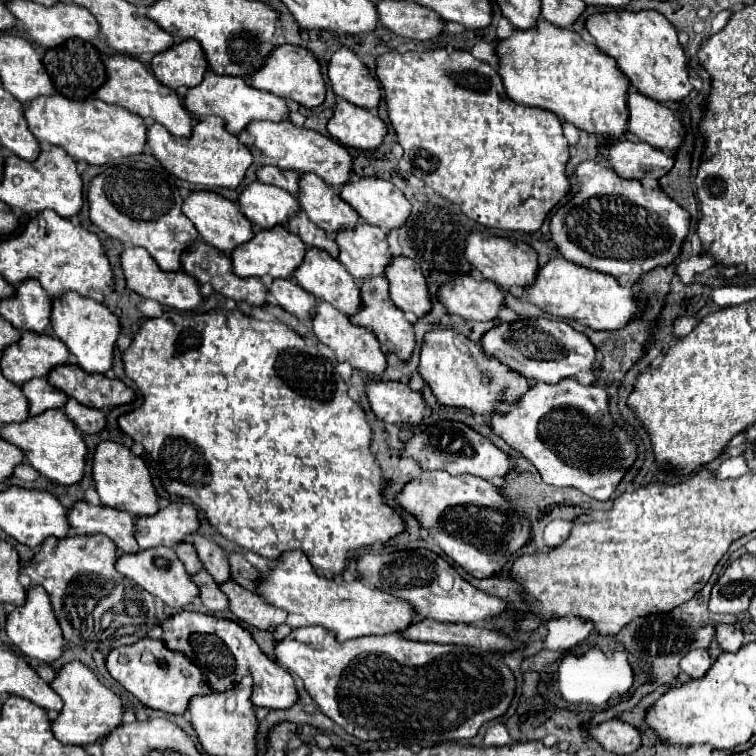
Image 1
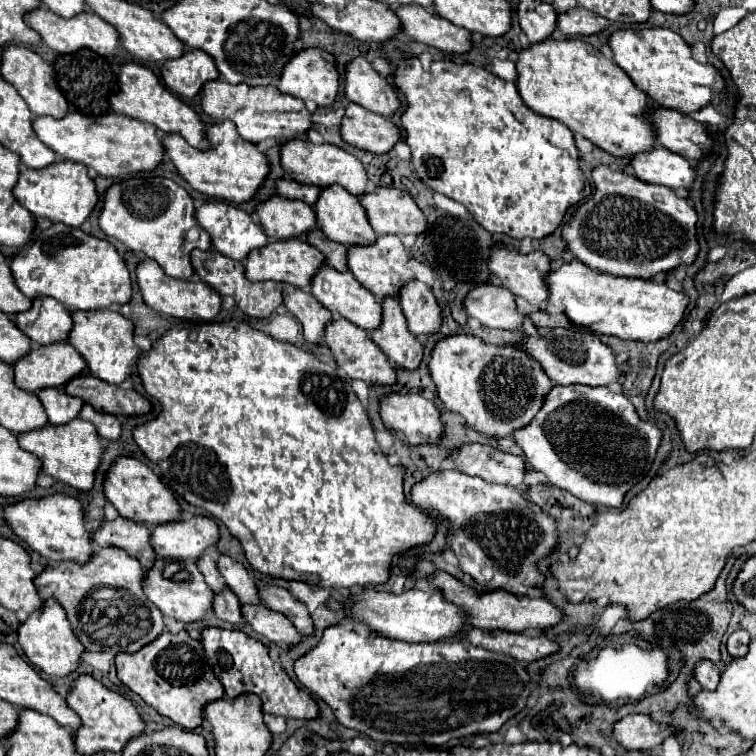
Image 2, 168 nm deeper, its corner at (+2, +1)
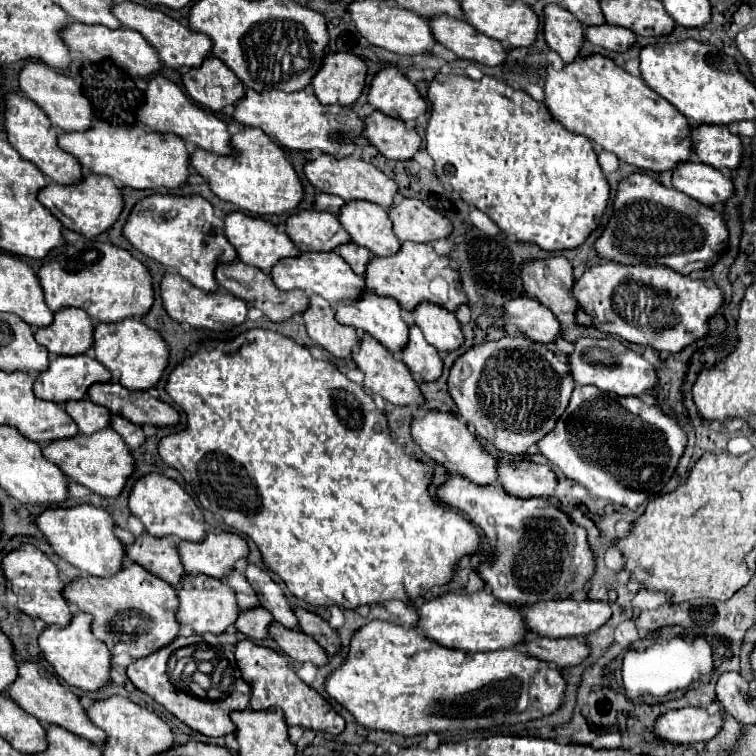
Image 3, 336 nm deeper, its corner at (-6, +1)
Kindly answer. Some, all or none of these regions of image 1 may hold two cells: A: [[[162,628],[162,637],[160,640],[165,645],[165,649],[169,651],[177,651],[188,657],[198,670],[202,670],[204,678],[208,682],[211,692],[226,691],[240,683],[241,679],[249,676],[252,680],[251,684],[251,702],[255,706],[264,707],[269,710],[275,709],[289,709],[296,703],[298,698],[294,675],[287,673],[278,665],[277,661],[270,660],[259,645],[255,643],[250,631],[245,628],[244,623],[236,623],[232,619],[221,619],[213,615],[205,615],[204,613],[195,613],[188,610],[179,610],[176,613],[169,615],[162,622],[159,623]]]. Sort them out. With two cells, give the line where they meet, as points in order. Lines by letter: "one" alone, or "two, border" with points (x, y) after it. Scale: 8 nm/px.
A: one

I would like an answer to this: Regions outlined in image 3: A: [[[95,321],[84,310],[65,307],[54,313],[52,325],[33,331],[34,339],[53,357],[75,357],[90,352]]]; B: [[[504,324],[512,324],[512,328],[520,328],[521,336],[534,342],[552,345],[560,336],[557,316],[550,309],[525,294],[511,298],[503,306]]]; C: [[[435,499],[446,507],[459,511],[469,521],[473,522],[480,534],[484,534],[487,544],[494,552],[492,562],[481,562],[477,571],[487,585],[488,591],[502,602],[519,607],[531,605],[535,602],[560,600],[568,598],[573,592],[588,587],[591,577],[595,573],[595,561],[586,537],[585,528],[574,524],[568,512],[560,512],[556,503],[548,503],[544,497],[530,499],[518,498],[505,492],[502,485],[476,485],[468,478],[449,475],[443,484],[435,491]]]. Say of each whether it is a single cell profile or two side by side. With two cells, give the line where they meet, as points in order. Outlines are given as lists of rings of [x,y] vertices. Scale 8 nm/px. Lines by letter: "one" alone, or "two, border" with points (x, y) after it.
A: one
B: one
C: one

